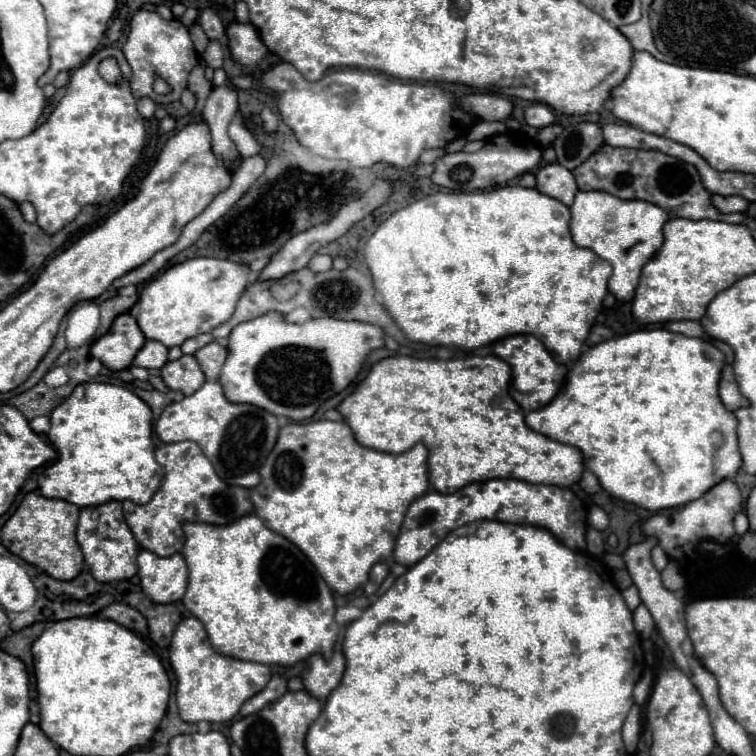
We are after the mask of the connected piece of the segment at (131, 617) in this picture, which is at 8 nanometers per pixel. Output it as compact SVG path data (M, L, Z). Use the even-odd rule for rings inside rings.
M114 602L106 608L100 610L100 616L108 618L108 620L114 620L118 624L122 624L124 628L130 628L134 632L140 632L140 634L146 634L148 632L148 626L146 626L146 618L132 606L124 604L124 602Z

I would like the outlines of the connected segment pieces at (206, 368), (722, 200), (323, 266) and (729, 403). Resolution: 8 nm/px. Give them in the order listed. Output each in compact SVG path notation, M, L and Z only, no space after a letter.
M210 342L208 346L200 348L196 354L196 360L206 374L208 380L218 380L218 374L222 370L222 364L226 360L226 348L220 342Z
M712 196L714 206L722 212L722 214L730 214L730 212L746 212L750 208L750 202L742 196Z
M318 254L310 260L310 270L312 272L328 272L332 270L332 256L328 254Z
M724 364L724 368L722 368L720 390L718 392L720 392L722 404L728 410L736 410L740 406L748 406L748 400L738 390L738 384L736 384L736 378L734 378L734 372L732 372L732 366L730 364Z

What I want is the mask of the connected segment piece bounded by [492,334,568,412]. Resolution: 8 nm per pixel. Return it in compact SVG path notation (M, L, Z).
M518 334L518 336L508 336L506 340L498 340L496 344L492 344L492 354L510 364L512 382L510 382L508 392L526 412L546 406L556 396L556 392L568 372L568 368L564 364L558 364L550 356L550 352L544 348L544 344L536 336Z

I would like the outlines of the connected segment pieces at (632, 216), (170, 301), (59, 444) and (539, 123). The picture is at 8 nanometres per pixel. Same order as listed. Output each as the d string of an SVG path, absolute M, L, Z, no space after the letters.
M578 192L574 204L570 206L570 234L574 242L582 248L594 250L602 260L610 262L614 268L608 290L622 302L630 302L634 296L634 288L638 286L638 278L642 266L656 254L664 234L662 228L670 220L668 212L658 208L656 204L642 200L620 200L608 192Z
M210 257L186 260L156 276L142 290L138 302L138 326L146 340L162 342L166 348L180 346L184 340L212 332L216 326L230 320L246 286L248 266Z
M86 382L86 384L80 384L74 388L74 392L60 404L52 410L50 414L50 432L48 432L48 440L52 442L52 446L56 448L58 452L58 460L54 464L50 464L48 468L44 468L44 472L38 476L38 488L40 488L40 494L46 496L46 498L54 498L54 500L66 500L70 504L76 504L78 508L84 508L84 506L100 506L100 504L106 504L110 500L132 500L136 504L146 504L154 492L158 490L160 482L162 482L162 476L164 476L164 468L154 460L154 444L152 444L152 412L148 408L146 402L142 402L134 392L130 392L128 388L122 388L122 386L116 386L116 384L104 384L104 382Z
M530 104L524 110L524 122L534 128L544 128L554 122L554 112L546 104Z

